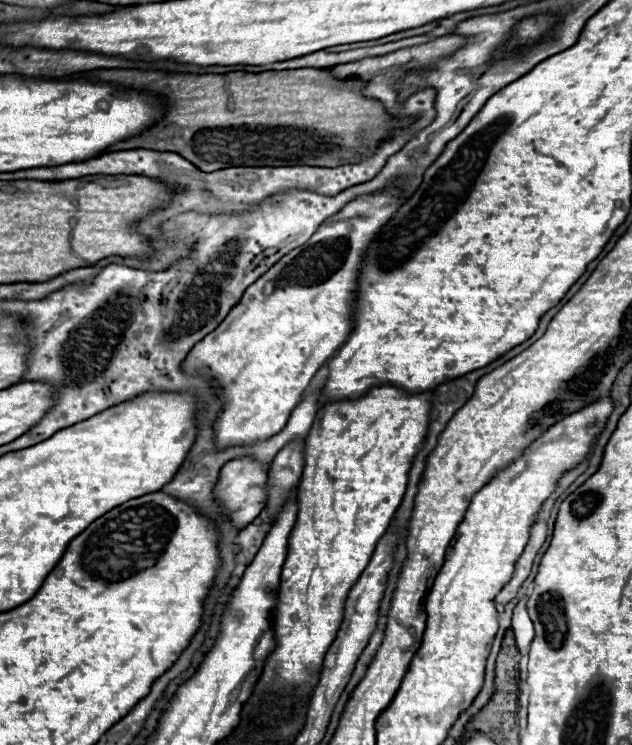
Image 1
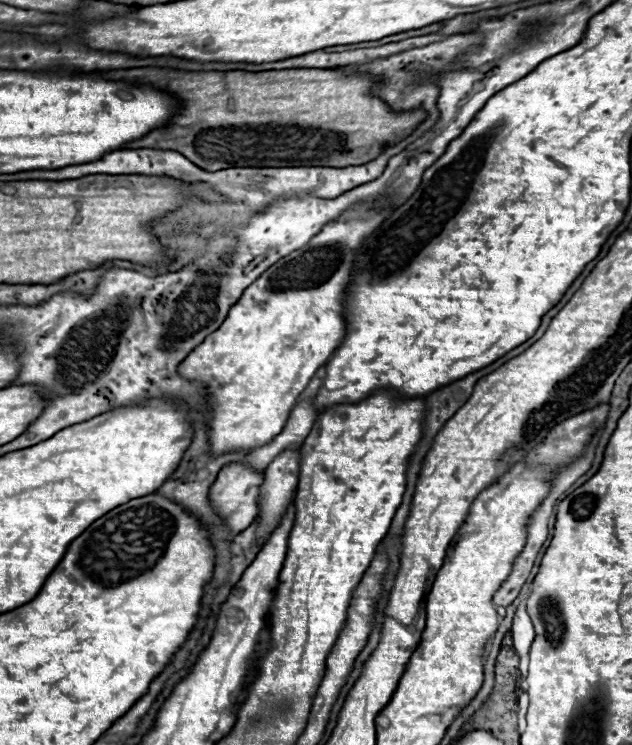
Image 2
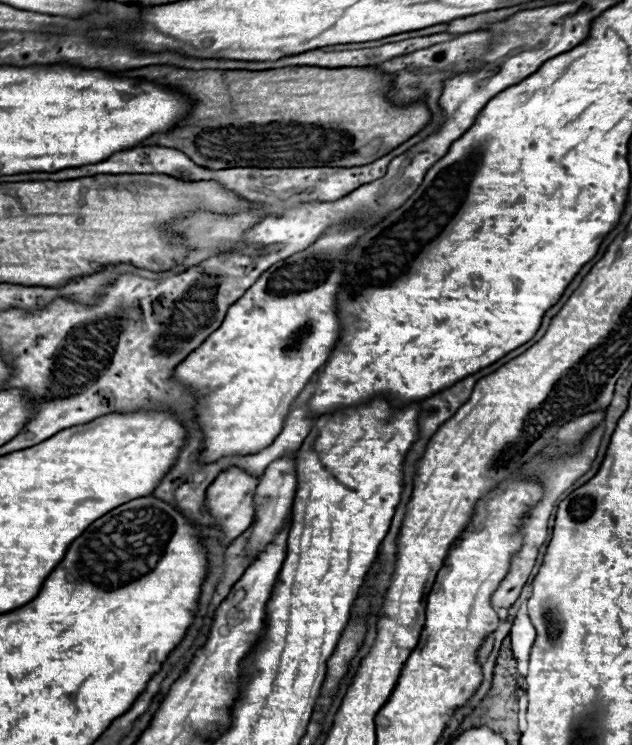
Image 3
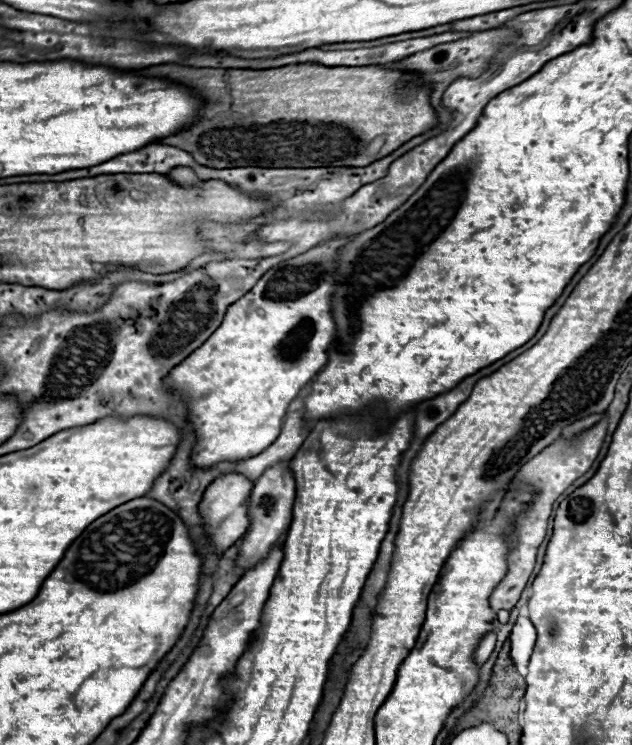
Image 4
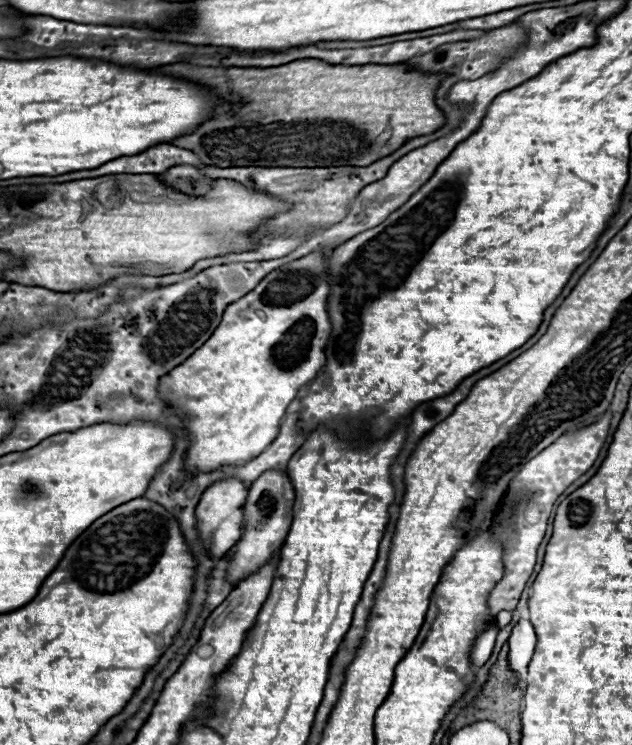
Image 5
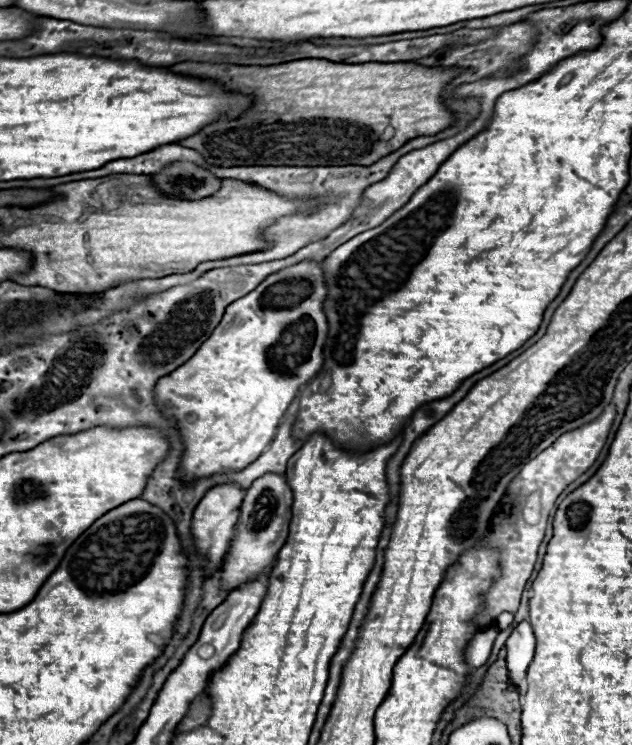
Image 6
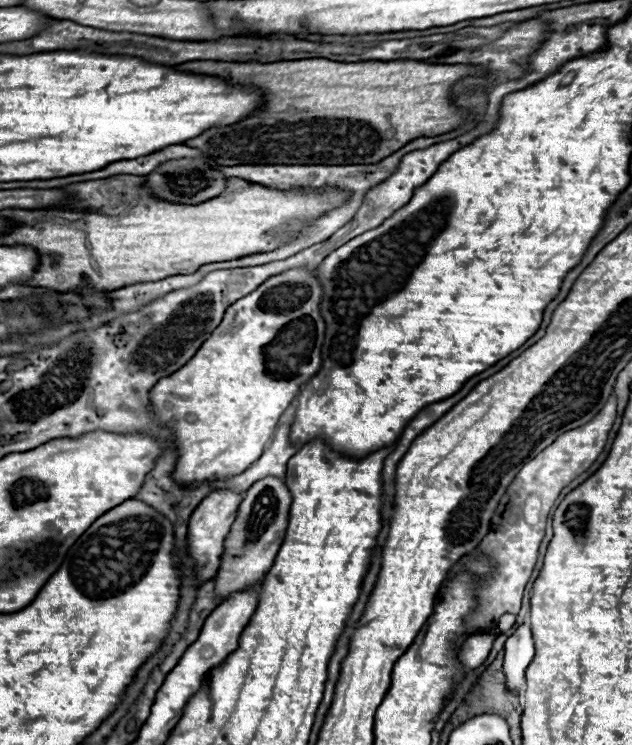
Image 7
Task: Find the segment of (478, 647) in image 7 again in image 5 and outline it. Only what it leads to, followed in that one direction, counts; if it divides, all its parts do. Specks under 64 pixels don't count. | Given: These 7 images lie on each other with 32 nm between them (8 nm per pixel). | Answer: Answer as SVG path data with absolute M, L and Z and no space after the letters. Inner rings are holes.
M490 628L490 630L486 630L484 634L478 636L478 640L476 640L476 644L474 644L472 652L470 652L470 660L472 660L474 666L480 668L490 658L496 637L497 631L494 628Z

